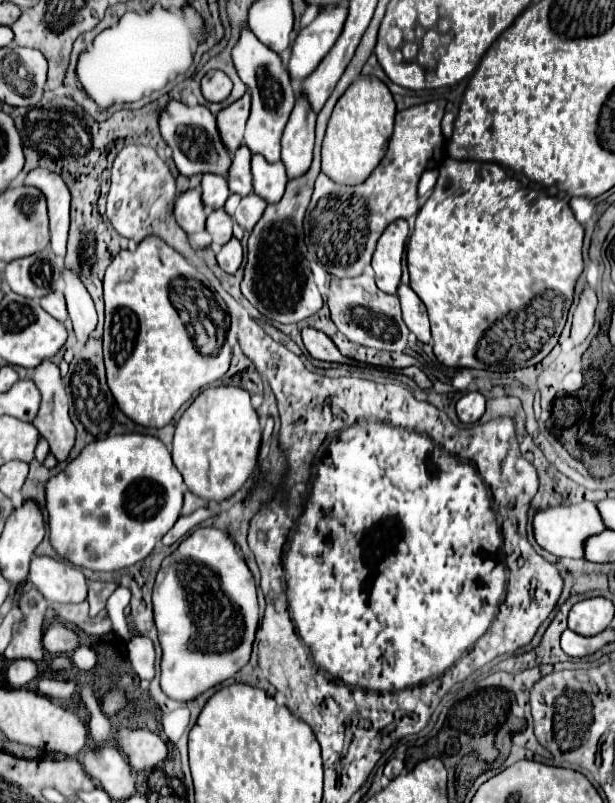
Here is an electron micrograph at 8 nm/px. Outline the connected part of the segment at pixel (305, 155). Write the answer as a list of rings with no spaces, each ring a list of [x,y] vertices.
[[[303,100],[295,102],[281,138],[281,160],[285,164],[289,180],[303,176],[311,166],[315,118],[317,116],[311,112],[311,108],[307,108],[307,104],[303,104]]]

